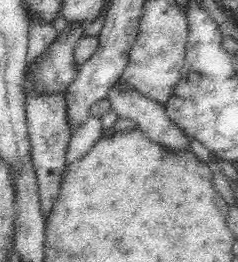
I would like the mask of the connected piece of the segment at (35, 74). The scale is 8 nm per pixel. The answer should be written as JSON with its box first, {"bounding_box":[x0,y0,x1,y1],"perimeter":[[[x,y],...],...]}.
{"bounding_box":[24,23,83,94],"perimeter":[[[69,23],[68,27],[58,33],[58,39],[46,47],[46,55],[42,55],[34,67],[26,69],[24,94],[30,92],[64,92],[76,79],[78,65],[74,65],[73,47],[82,37],[83,23]]]}

